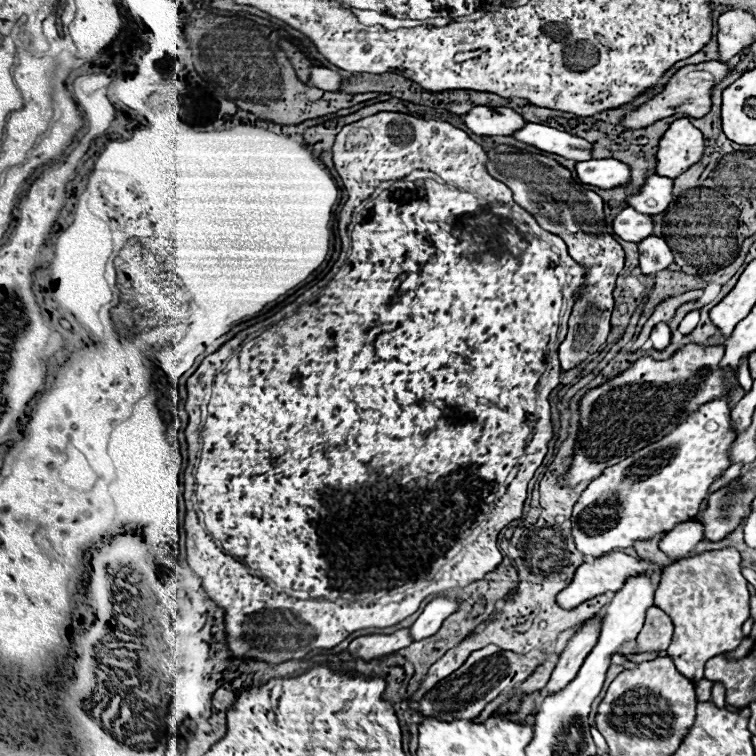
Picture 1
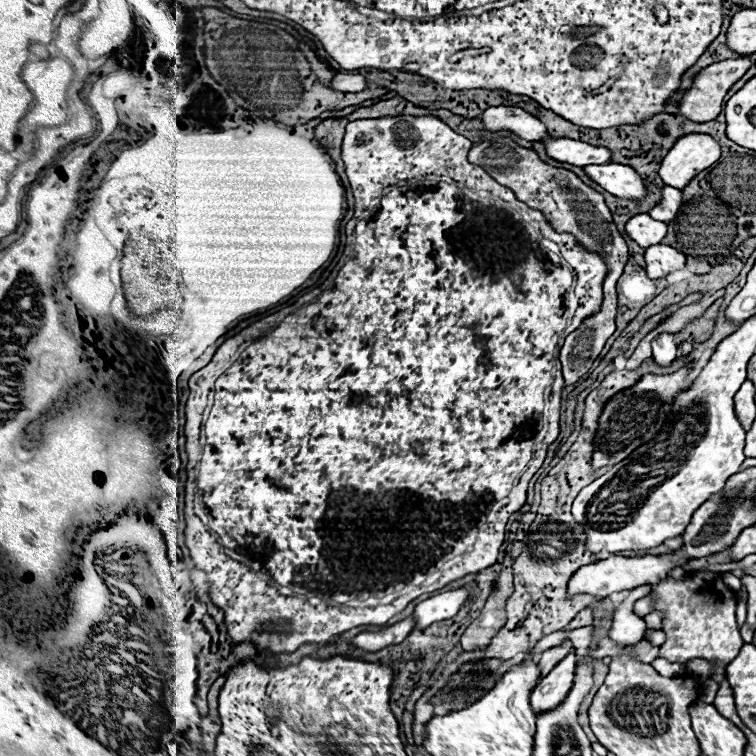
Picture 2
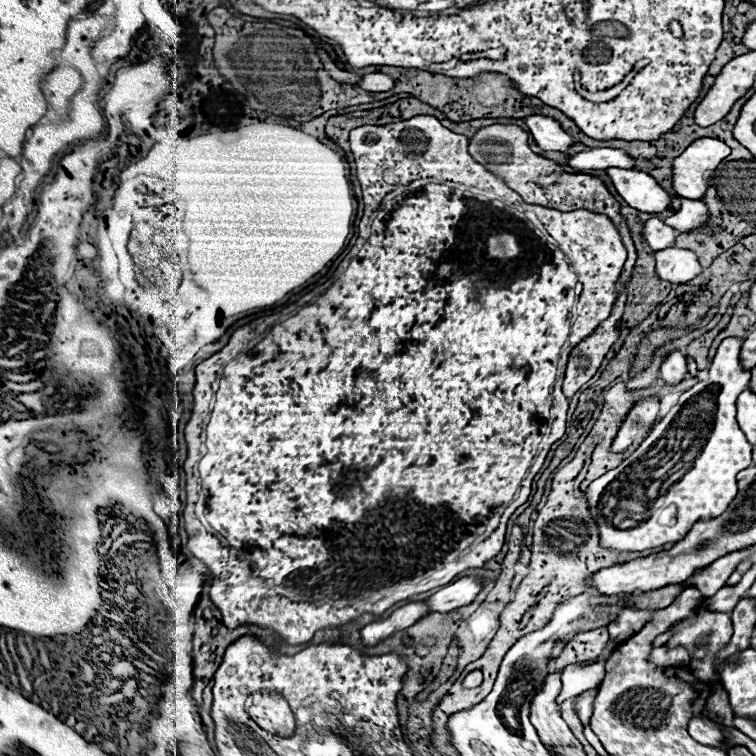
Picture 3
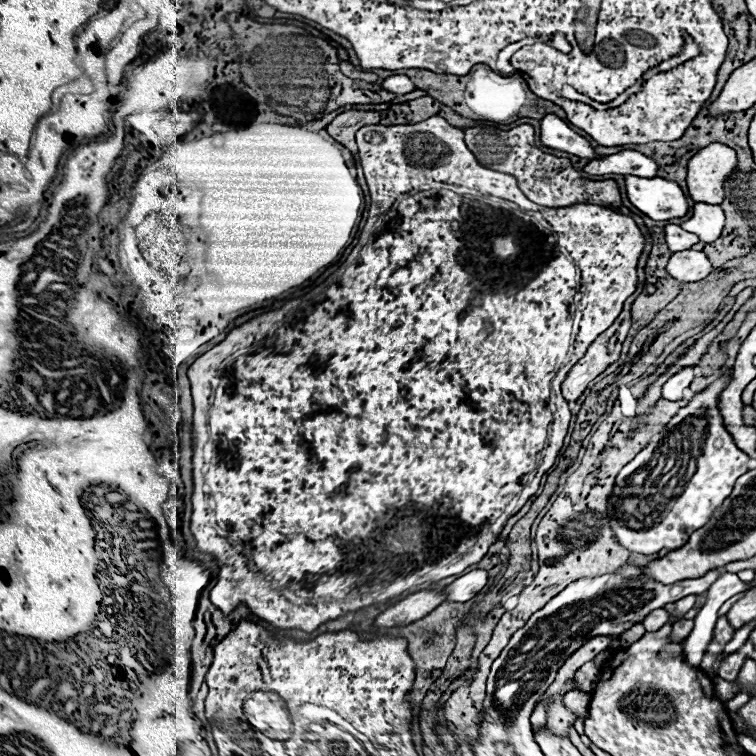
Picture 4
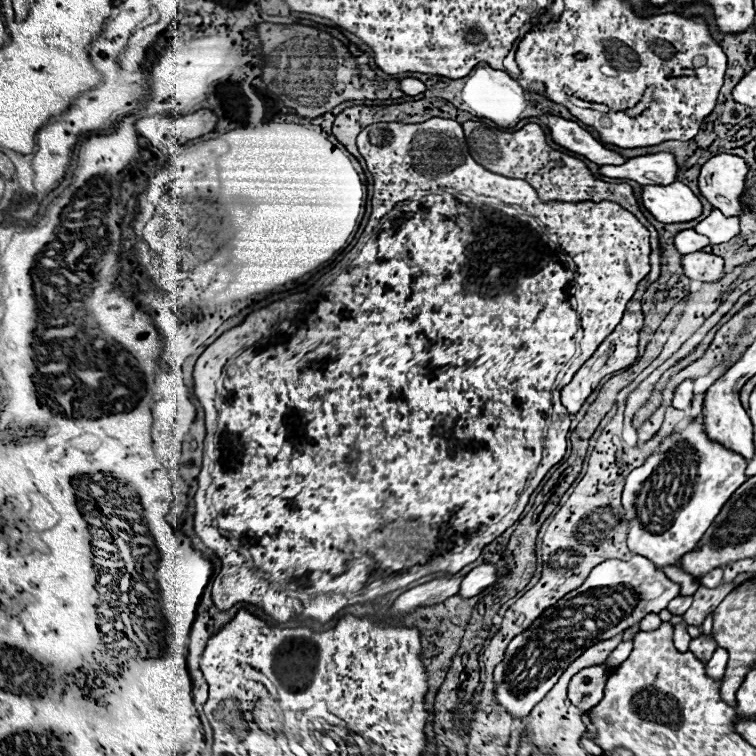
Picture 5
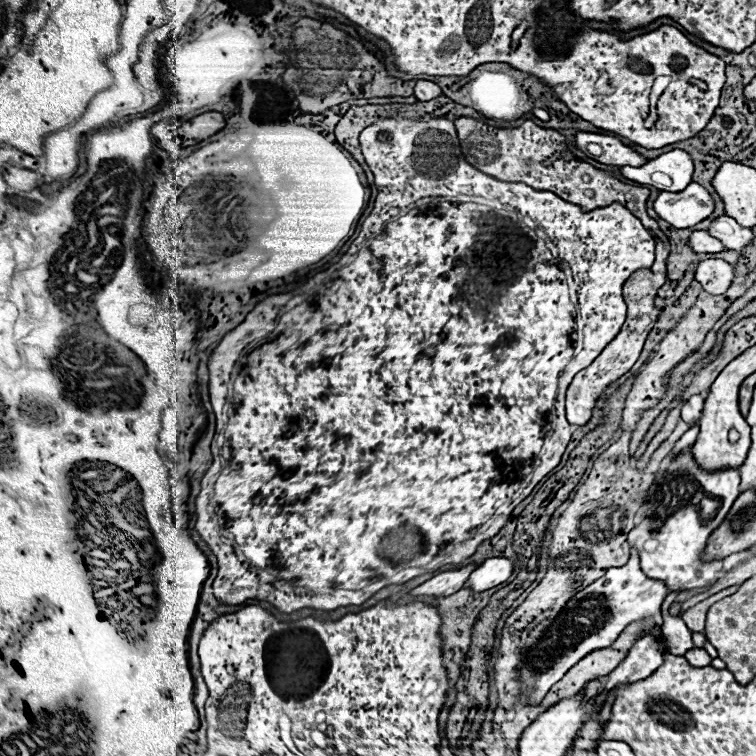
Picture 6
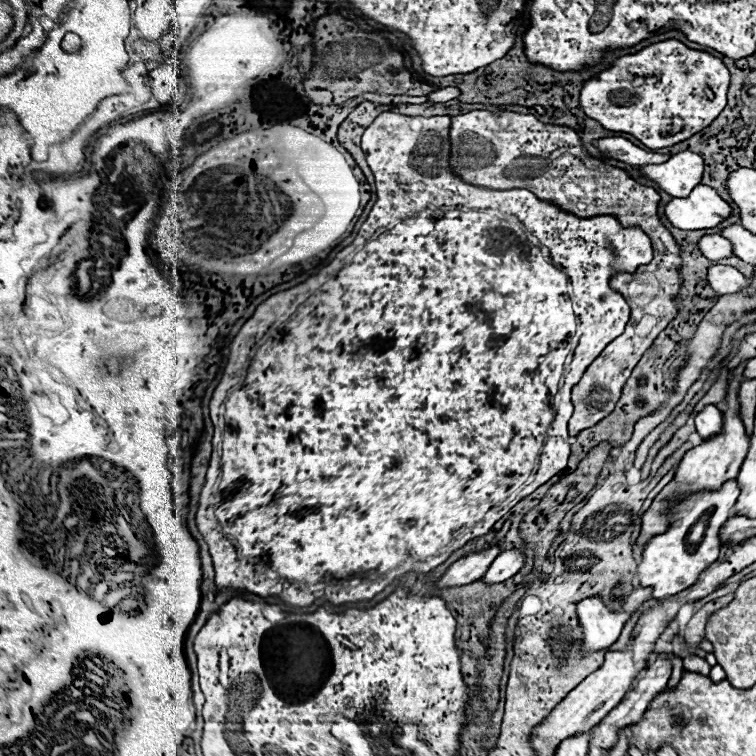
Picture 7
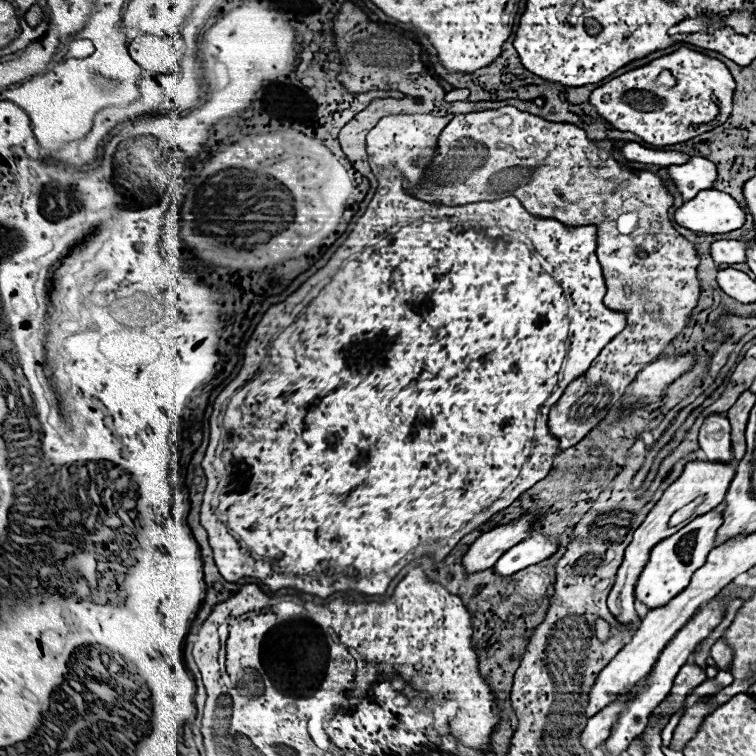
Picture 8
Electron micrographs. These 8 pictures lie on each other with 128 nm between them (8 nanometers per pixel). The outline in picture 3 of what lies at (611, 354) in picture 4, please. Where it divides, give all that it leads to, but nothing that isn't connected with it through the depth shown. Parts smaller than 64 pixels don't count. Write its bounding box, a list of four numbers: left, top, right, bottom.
[562,292,626,398]

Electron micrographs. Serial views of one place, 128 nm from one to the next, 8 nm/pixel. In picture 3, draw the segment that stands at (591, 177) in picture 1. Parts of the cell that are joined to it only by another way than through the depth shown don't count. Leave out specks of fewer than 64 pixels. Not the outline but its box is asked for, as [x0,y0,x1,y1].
[606,168,668,212]

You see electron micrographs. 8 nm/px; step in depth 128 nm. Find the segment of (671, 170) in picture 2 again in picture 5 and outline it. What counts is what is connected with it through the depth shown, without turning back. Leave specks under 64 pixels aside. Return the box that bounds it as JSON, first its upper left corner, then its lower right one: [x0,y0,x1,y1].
[698,154,748,216]

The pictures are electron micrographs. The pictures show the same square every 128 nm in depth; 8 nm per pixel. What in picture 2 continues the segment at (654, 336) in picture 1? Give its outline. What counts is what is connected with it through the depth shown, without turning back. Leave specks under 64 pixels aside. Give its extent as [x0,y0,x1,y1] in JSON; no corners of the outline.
[652,334,676,366]

